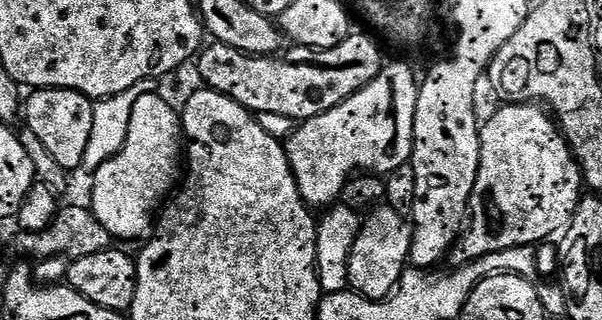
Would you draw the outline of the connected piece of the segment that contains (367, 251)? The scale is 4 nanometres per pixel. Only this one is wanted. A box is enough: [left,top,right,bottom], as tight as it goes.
[348,205,413,301]

